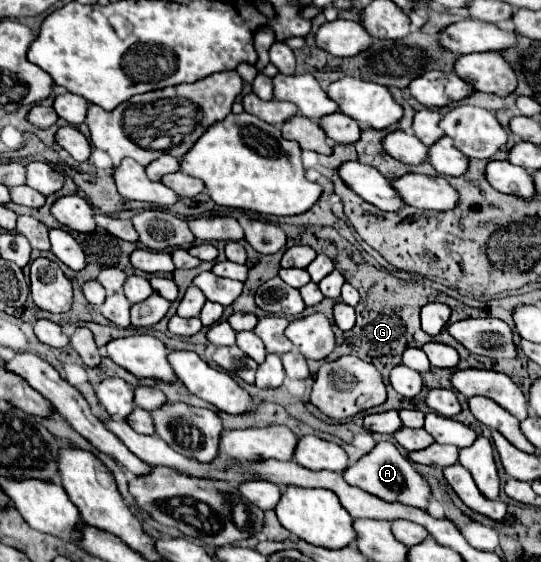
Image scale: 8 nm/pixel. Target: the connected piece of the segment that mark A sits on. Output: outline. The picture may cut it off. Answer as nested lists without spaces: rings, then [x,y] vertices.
[[[392,442],[376,444],[372,452],[368,452],[356,464],[346,468],[346,472],[342,472],[342,476],[350,486],[362,488],[364,492],[368,492],[372,496],[378,496],[386,502],[400,502],[400,504],[406,504],[406,506],[414,506],[414,508],[420,508],[420,510],[428,508],[430,494],[432,494],[432,488],[430,488],[428,480],[422,478],[416,472],[412,462],[408,458],[404,458],[398,452],[396,444],[392,444]]]

